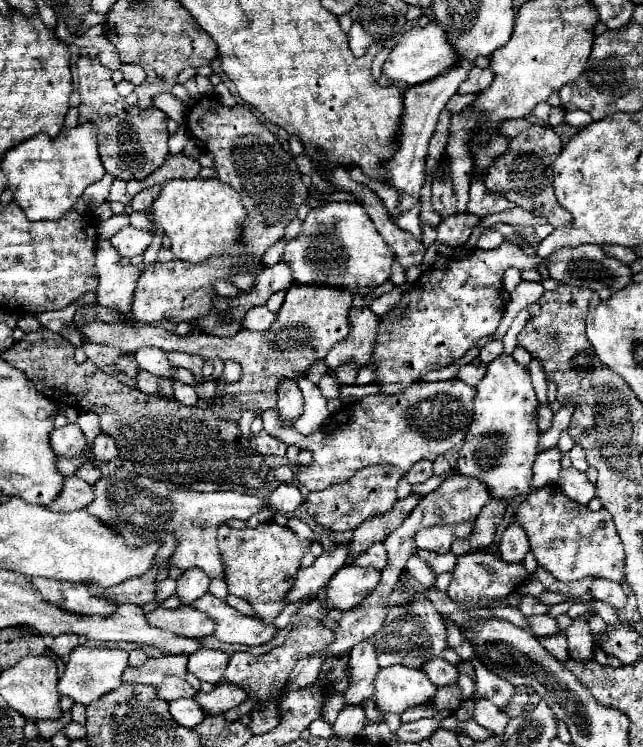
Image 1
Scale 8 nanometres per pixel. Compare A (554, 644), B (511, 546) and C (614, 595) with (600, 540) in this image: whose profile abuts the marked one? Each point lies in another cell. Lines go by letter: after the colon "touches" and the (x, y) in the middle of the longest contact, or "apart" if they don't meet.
A: apart
B: touches (525, 534)
C: touches (607, 579)

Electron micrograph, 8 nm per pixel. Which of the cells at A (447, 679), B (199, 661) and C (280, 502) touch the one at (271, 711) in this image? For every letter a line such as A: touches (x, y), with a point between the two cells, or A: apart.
A: apart
B: touches (226, 667)
C: apart

